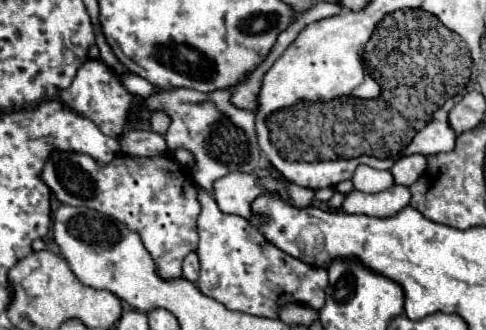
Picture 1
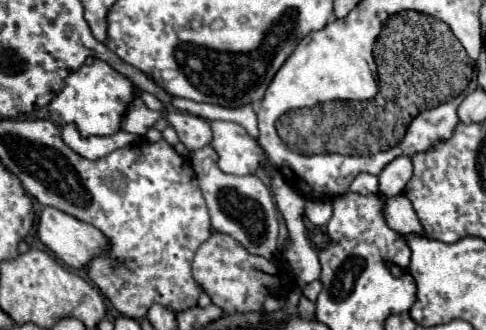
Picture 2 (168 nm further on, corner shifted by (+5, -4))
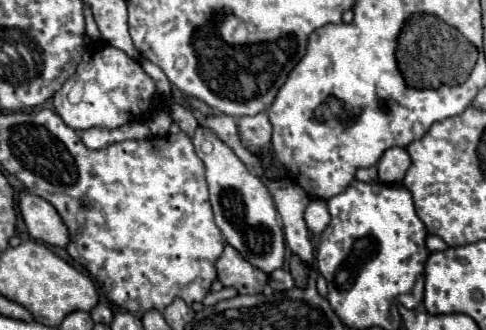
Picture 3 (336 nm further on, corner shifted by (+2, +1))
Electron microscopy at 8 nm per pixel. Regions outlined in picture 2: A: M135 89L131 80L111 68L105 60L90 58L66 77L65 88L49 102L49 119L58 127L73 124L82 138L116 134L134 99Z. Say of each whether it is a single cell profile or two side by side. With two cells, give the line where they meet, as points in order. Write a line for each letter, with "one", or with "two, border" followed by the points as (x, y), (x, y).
A: one

